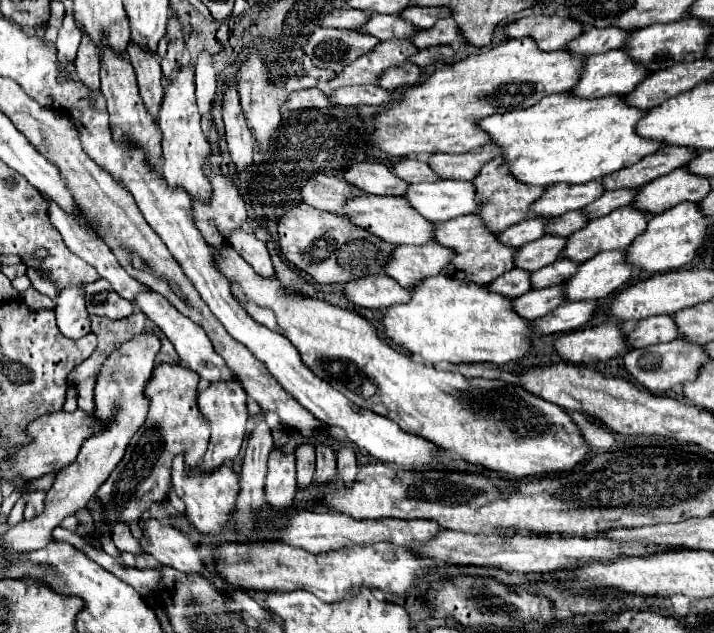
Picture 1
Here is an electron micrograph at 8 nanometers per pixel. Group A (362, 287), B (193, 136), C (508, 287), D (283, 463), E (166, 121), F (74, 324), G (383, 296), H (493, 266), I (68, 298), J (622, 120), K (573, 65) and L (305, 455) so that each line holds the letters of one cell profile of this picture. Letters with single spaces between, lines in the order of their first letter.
A G
B E
C
D
F I
H
J
K
L

